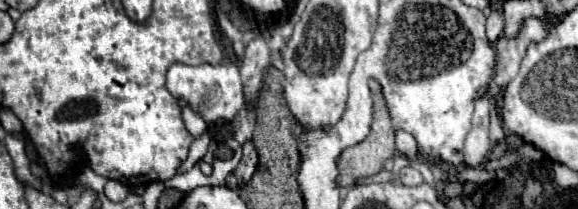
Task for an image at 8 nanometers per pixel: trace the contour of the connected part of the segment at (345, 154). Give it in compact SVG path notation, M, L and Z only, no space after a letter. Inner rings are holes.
M371 80L369 86L371 86L371 92L373 92L373 100L375 100L371 134L361 144L355 144L355 146L345 148L341 152L341 156L339 156L339 186L351 186L357 178L377 174L385 166L385 162L395 156L395 128L391 124L391 116L389 116L389 110L387 110L381 86L379 86L377 80Z

